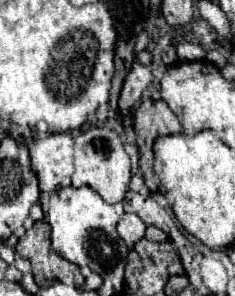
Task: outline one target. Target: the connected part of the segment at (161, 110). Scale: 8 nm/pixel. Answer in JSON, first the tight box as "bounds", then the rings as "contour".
{"bounds":[133,99,181,155],"contour":[[[143,99],[139,109],[135,111],[133,119],[135,135],[137,135],[137,147],[141,155],[151,153],[151,147],[157,137],[161,135],[175,135],[181,133],[181,123],[175,117],[175,113],[167,107],[165,101],[151,101]]]}

